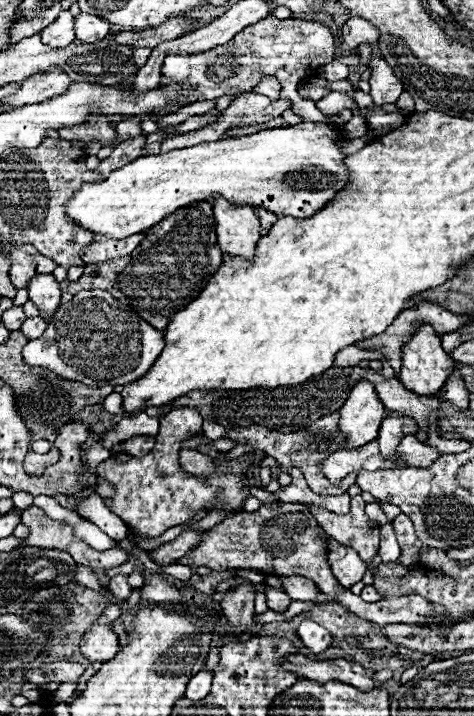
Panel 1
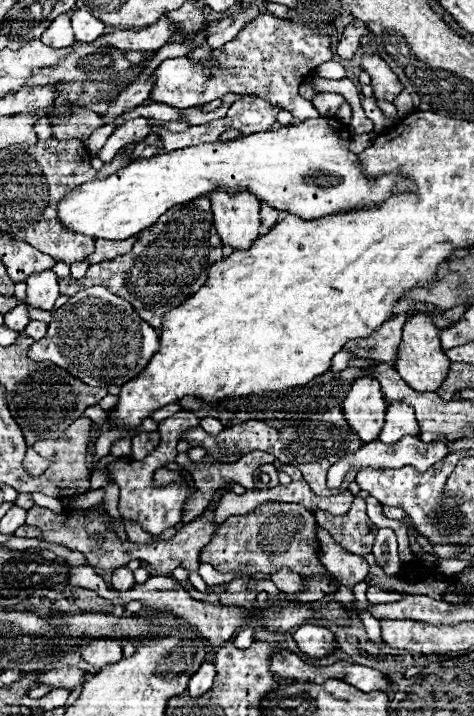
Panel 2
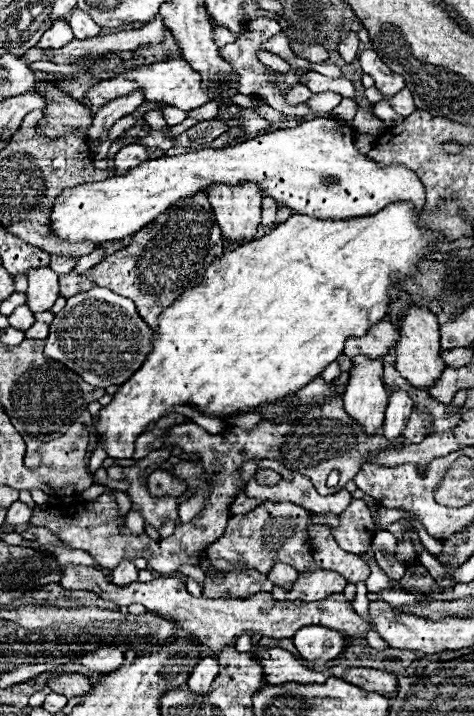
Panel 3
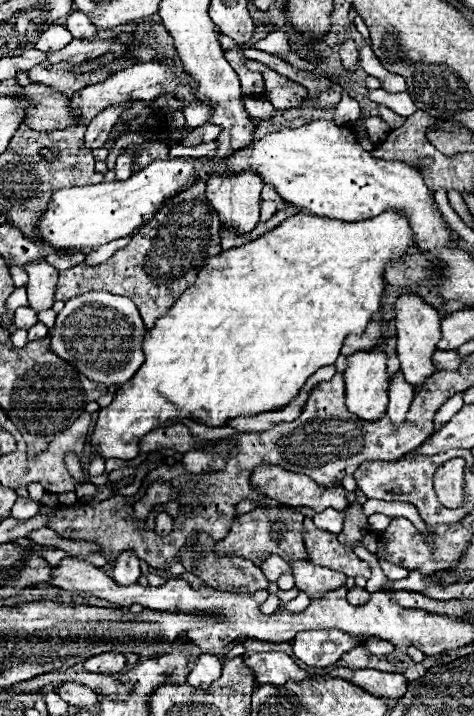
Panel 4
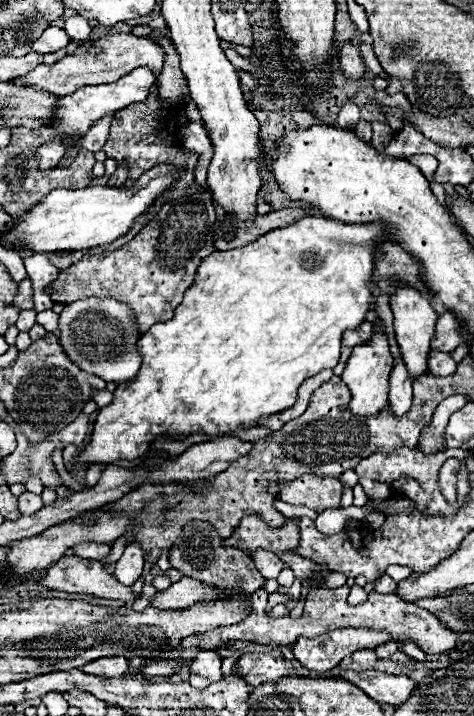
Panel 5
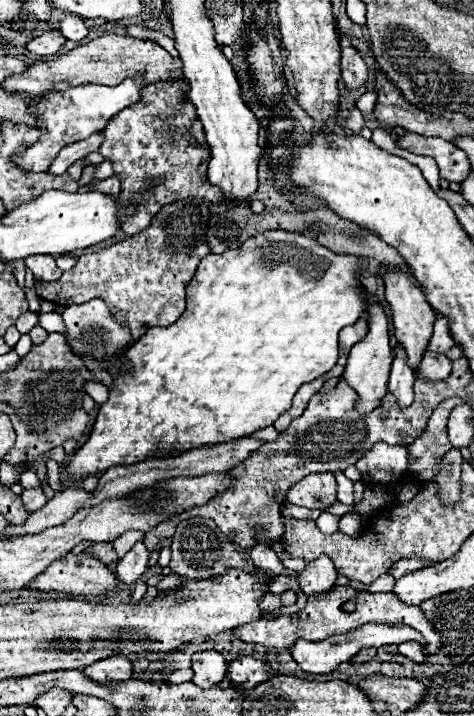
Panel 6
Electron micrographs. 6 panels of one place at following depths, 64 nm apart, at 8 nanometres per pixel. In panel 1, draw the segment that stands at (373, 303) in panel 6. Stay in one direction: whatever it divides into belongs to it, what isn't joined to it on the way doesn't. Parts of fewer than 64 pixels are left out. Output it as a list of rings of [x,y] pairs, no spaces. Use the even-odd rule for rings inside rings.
[[[368,380],[358,382],[340,408],[340,430],[348,438],[348,450],[376,440],[382,420],[384,406],[378,400],[376,388]]]

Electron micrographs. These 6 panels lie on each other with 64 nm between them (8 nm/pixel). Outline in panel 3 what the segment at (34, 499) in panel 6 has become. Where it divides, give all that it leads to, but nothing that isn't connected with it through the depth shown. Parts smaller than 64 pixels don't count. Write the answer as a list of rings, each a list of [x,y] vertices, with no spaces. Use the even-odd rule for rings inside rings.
[[[18,500],[18,502],[14,502],[14,504],[8,508],[6,522],[8,522],[8,524],[12,524],[12,526],[24,524],[24,522],[28,522],[28,520],[30,520],[32,510],[34,510],[34,508],[30,508],[30,506],[26,506],[24,502],[20,502],[20,500]]]

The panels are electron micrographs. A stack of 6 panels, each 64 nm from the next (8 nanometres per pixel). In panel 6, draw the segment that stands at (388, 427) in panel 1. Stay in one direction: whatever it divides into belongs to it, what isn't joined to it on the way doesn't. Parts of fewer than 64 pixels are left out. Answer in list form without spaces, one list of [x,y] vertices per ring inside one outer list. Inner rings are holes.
[[[398,344],[396,352],[394,352],[388,390],[398,398],[400,406],[410,406],[414,400],[414,370],[408,366],[402,344]]]

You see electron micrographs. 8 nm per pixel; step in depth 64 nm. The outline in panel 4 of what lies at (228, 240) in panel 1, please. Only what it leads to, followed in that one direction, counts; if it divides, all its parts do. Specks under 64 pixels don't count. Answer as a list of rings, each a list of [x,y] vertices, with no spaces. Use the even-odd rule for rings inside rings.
[[[230,172],[230,176],[210,176],[206,198],[216,208],[220,220],[238,232],[250,232],[260,220],[262,180],[254,172]]]

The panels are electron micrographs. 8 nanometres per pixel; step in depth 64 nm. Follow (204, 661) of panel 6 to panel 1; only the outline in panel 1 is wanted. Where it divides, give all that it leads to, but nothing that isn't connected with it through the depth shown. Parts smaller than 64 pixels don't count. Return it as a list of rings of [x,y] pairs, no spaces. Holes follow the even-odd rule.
[[[204,666],[202,672],[198,672],[198,676],[190,678],[190,682],[186,686],[186,698],[190,698],[190,700],[202,700],[210,692],[212,678],[214,678],[214,672],[210,672]]]

